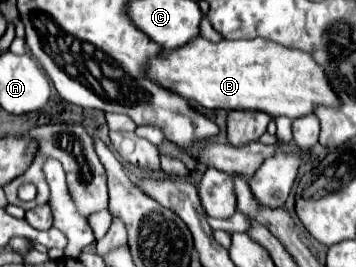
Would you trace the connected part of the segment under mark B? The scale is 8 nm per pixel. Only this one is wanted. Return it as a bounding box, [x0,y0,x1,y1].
[146,37,340,119]

